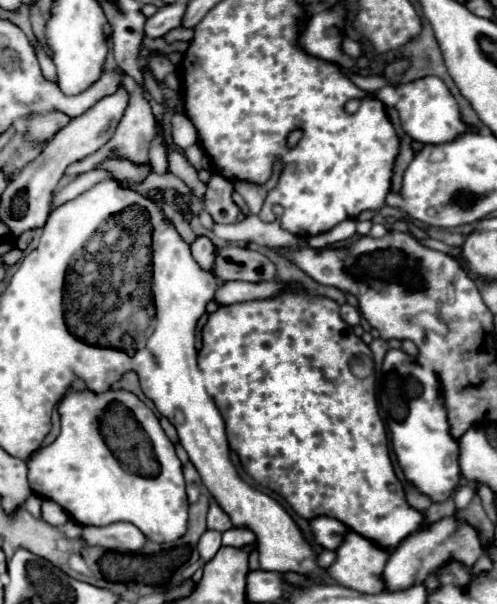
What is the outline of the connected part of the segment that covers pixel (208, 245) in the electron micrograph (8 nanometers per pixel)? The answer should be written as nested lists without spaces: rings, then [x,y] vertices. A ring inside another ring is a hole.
[[[200,236],[200,238],[196,238],[196,242],[190,248],[192,248],[192,256],[198,262],[198,266],[206,272],[212,272],[214,270],[214,260],[216,260],[214,244],[206,236]]]

